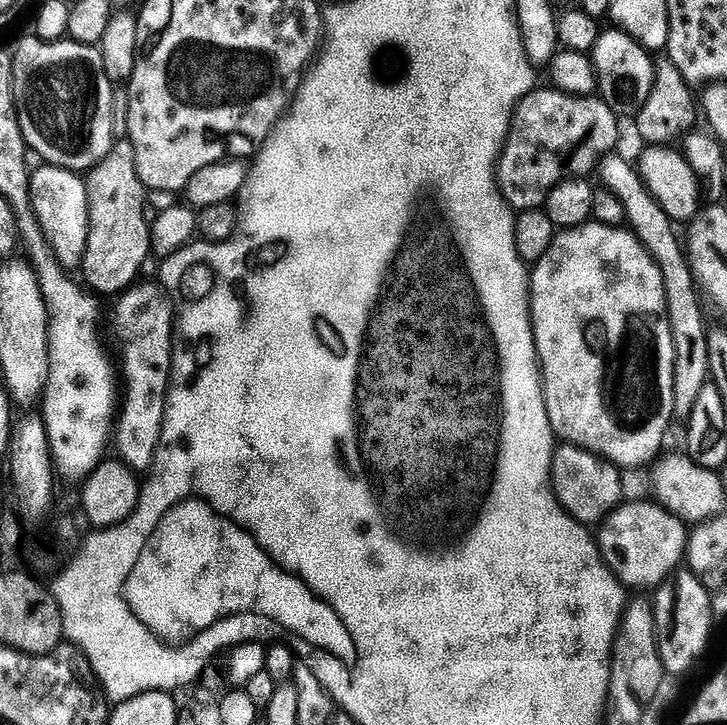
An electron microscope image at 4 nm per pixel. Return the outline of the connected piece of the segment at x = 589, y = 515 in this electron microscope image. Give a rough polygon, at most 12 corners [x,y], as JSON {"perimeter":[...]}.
{"perimeter":[[574,444],[551,453],[557,504],[585,526],[621,503],[621,469]]}

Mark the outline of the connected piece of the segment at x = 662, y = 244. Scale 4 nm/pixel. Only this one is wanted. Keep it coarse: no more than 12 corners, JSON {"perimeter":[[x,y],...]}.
{"perimeter":[[624,156],[600,180],[664,279],[674,350],[708,344],[696,281],[674,221]]}

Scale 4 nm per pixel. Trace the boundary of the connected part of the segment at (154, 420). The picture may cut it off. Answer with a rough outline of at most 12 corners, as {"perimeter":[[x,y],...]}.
{"perimeter":[[156,282],[119,293],[124,405],[115,455],[144,474],[160,445],[178,317]]}

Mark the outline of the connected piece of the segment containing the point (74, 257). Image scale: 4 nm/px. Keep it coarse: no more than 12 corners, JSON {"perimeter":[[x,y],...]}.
{"perimeter":[[33,167],[32,209],[53,256],[79,269],[88,241],[85,177]]}

